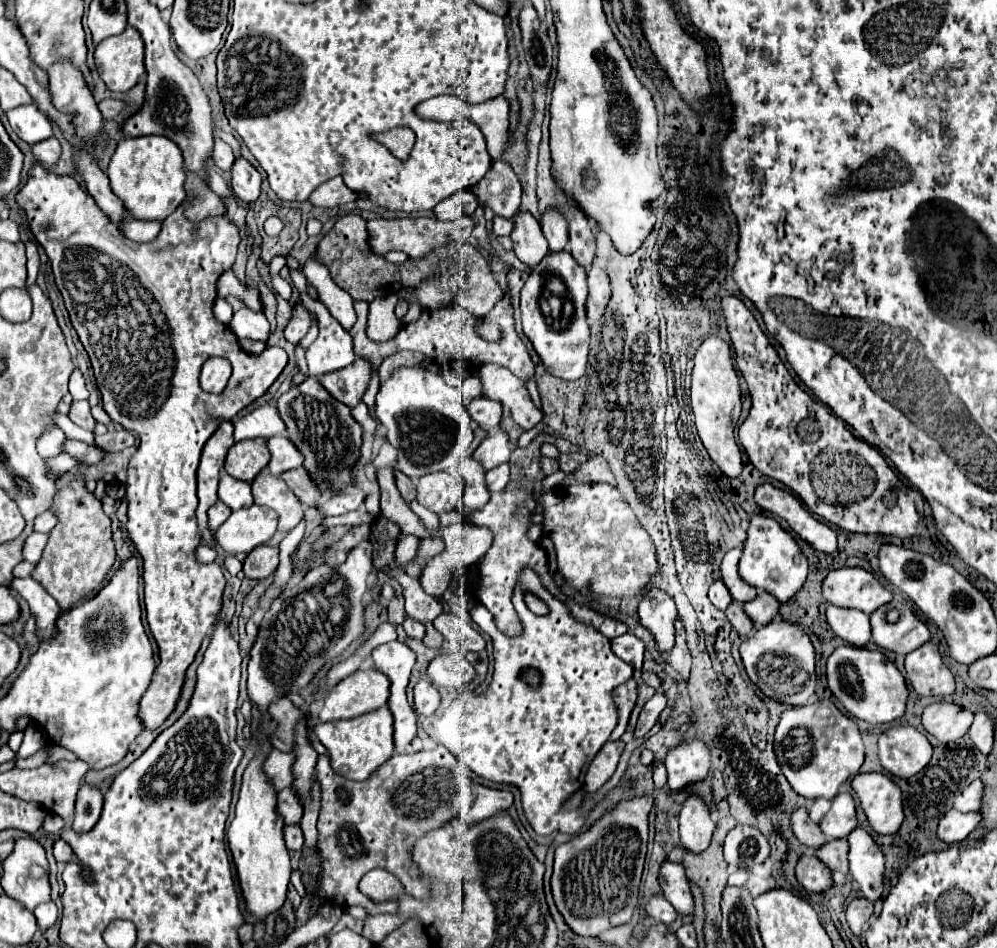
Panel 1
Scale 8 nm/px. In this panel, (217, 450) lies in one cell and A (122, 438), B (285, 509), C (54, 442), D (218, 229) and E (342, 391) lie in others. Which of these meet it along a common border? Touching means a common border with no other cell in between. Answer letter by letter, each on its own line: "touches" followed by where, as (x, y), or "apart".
A: apart
B: apart
C: apart
D: touches (195, 483)
E: apart

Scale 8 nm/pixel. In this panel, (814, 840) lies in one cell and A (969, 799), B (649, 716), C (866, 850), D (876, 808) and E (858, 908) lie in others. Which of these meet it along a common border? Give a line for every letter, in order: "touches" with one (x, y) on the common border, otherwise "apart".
A: apart
B: apart
C: apart
D: apart
E: apart

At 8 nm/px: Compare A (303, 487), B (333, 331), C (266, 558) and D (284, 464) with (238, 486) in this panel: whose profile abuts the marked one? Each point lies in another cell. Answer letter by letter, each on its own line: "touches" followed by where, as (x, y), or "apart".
A: apart
B: apart
C: apart
D: apart

